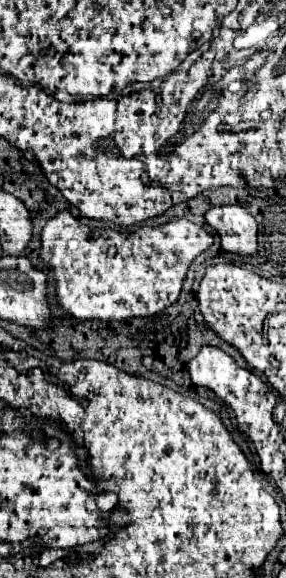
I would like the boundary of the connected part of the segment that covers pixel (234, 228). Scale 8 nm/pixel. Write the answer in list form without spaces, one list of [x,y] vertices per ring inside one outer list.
[[[224,205],[212,207],[206,213],[206,223],[220,235],[222,249],[250,257],[258,251],[256,241],[256,221],[254,217],[240,205]]]

